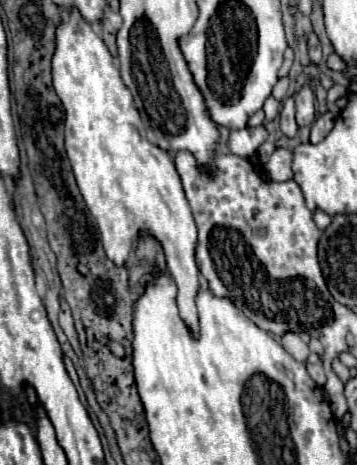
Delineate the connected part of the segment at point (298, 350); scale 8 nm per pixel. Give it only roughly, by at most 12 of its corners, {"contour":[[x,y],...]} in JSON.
{"contour":[[294,332],[282,336],[282,346],[298,362],[306,362],[308,346]]}

